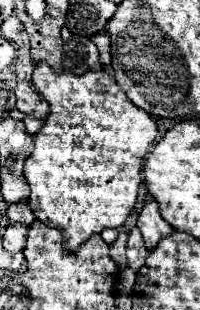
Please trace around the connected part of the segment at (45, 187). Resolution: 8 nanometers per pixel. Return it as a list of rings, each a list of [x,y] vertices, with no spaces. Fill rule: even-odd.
[[[39,63],[33,71],[33,85],[49,103],[49,117],[45,119],[43,131],[35,135],[33,153],[25,161],[25,179],[31,187],[29,205],[41,223],[61,229],[63,251],[75,253],[91,235],[107,227],[117,229],[125,223],[137,201],[145,155],[159,131],[155,119],[131,105],[113,75],[105,71],[87,71],[83,75],[57,73],[47,63]]]

